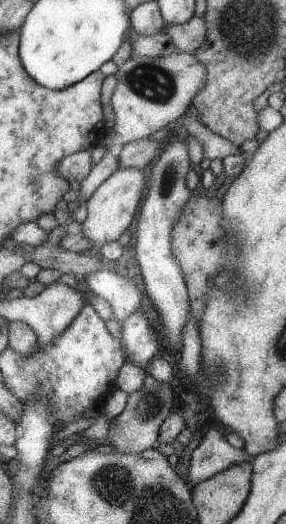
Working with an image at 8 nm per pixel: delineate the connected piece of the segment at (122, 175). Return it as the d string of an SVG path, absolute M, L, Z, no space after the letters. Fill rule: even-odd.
M119 167L90 197L85 203L87 217L82 222L82 235L96 243L96 248L114 240L130 227L134 217L138 213L143 189L147 187L147 174L144 169L138 167Z

